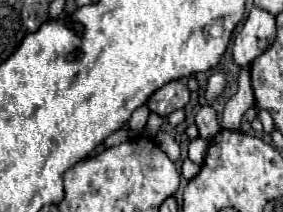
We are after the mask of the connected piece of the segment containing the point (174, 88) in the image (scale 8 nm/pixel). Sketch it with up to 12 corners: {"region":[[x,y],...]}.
{"region":[[174,80],[154,92],[146,104],[168,116],[190,100],[186,82]]}

